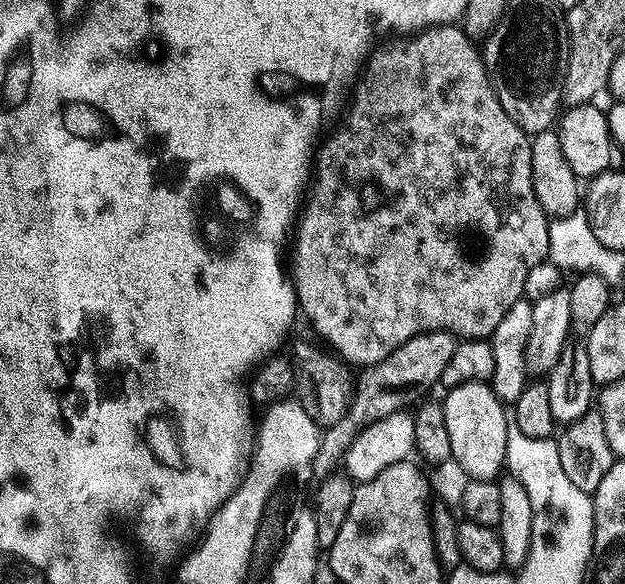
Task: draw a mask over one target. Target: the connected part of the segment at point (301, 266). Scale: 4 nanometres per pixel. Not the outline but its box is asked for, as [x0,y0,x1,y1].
[292,24,551,368]

